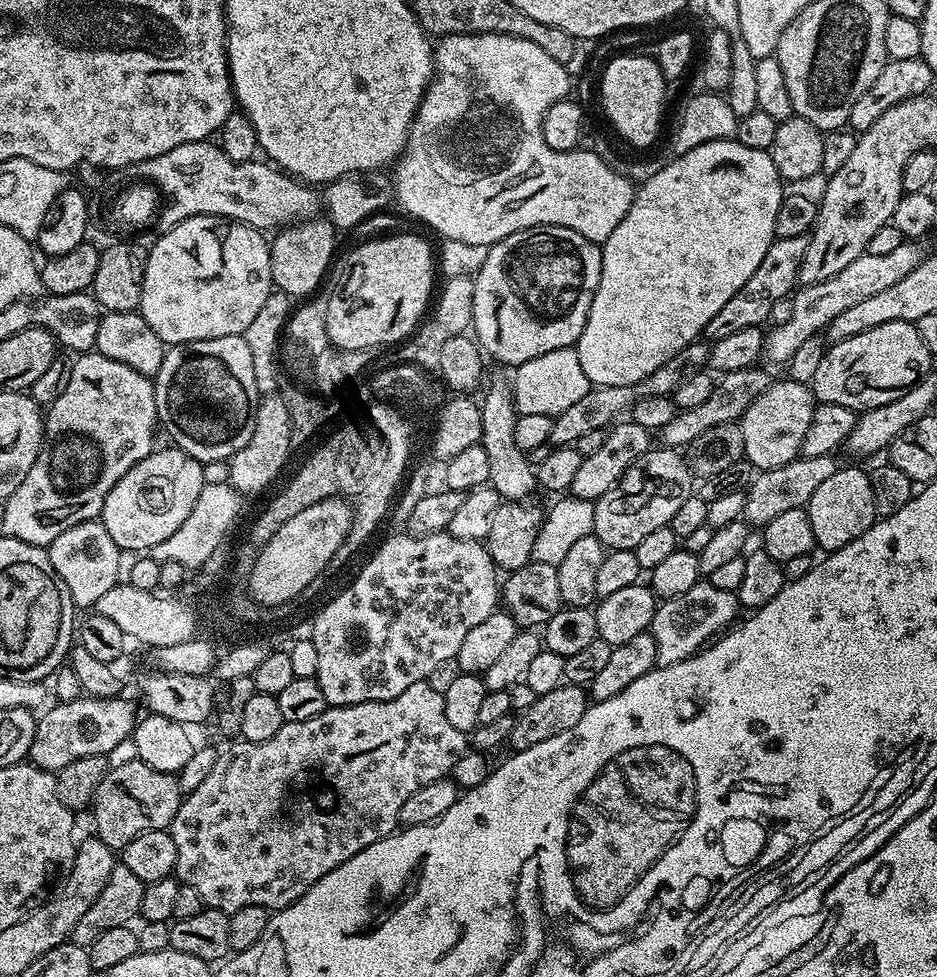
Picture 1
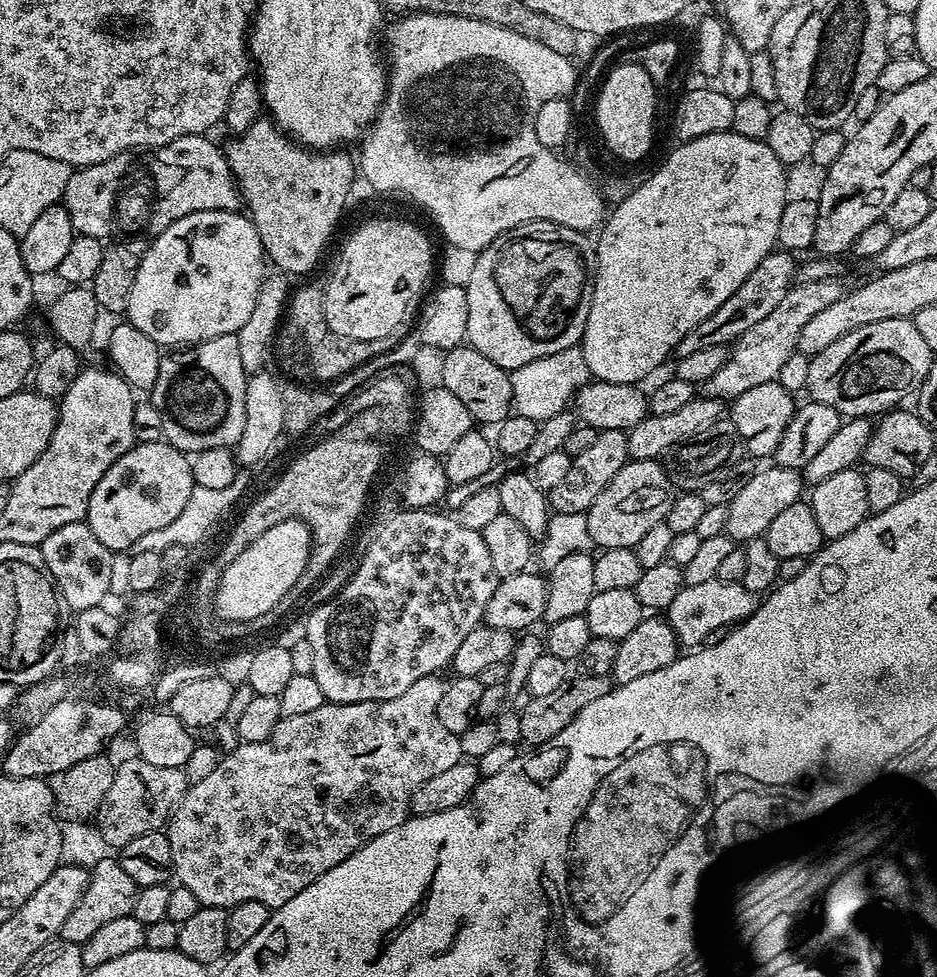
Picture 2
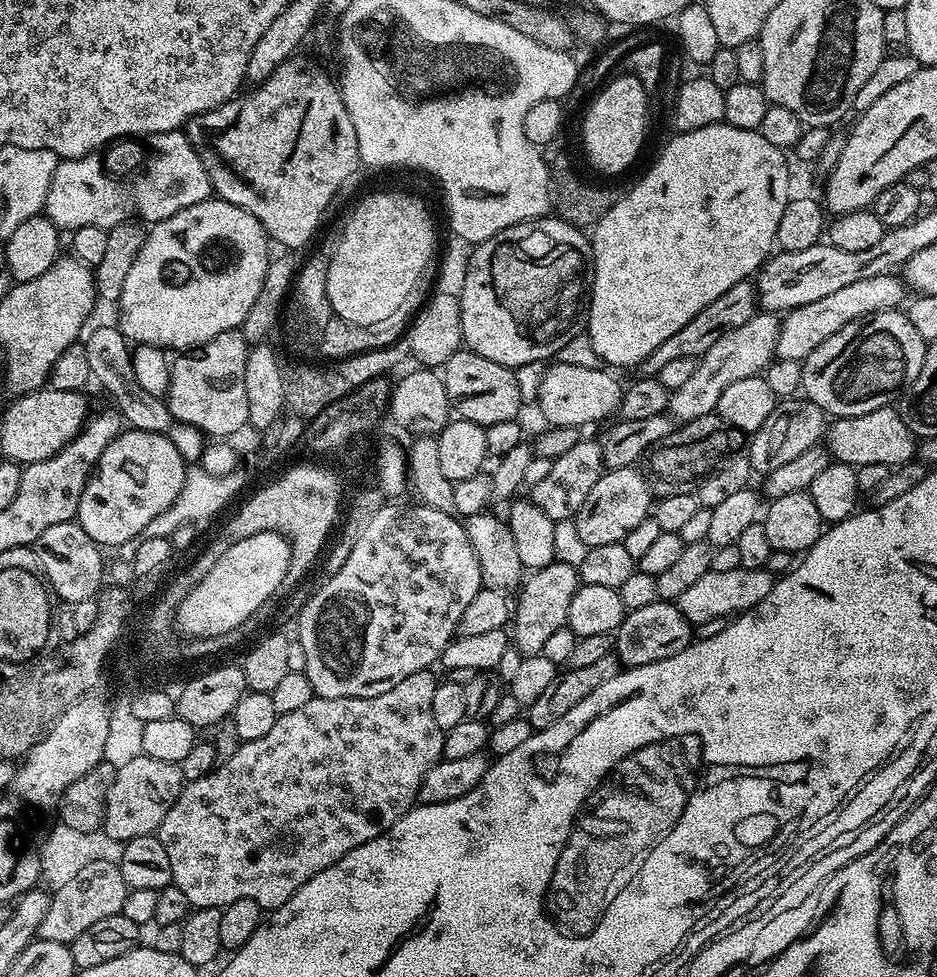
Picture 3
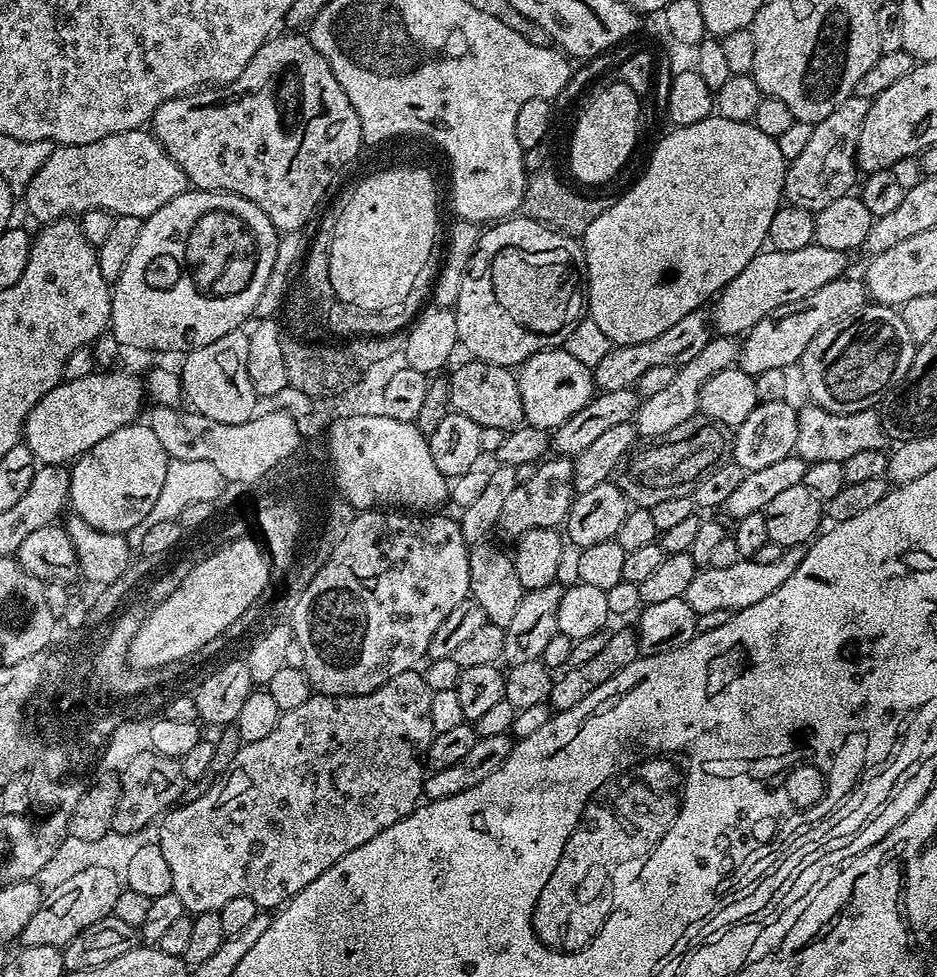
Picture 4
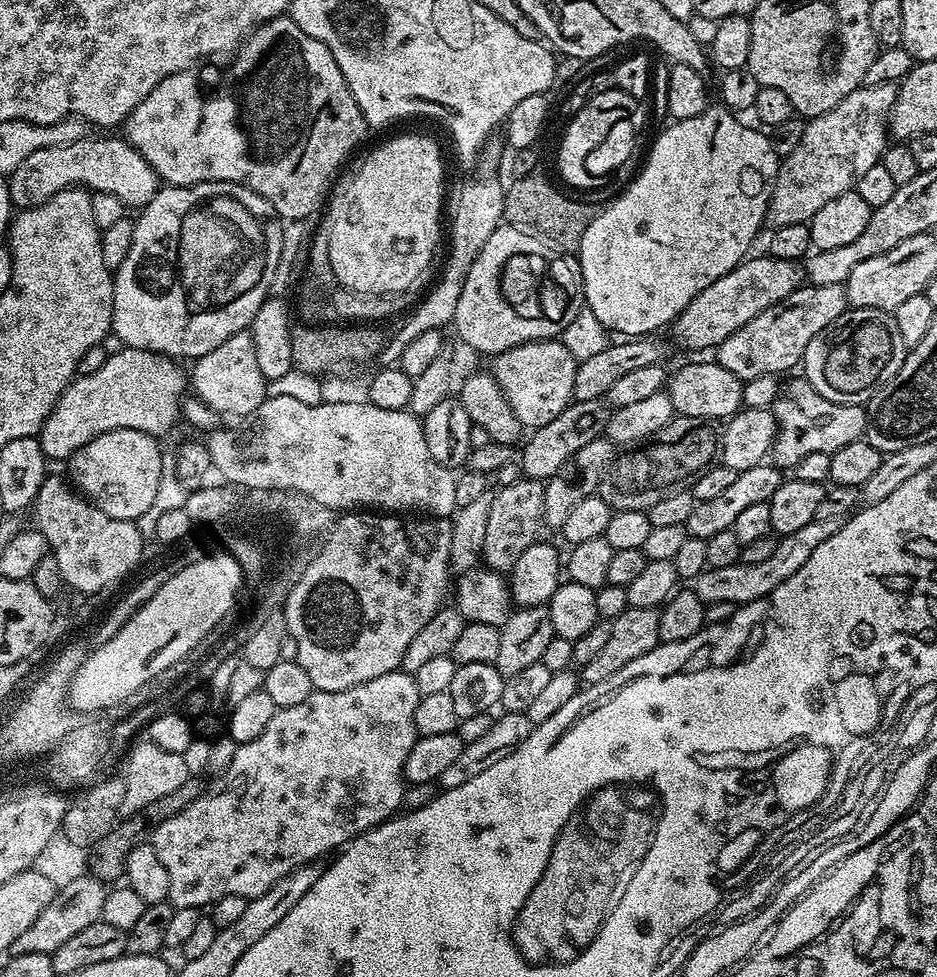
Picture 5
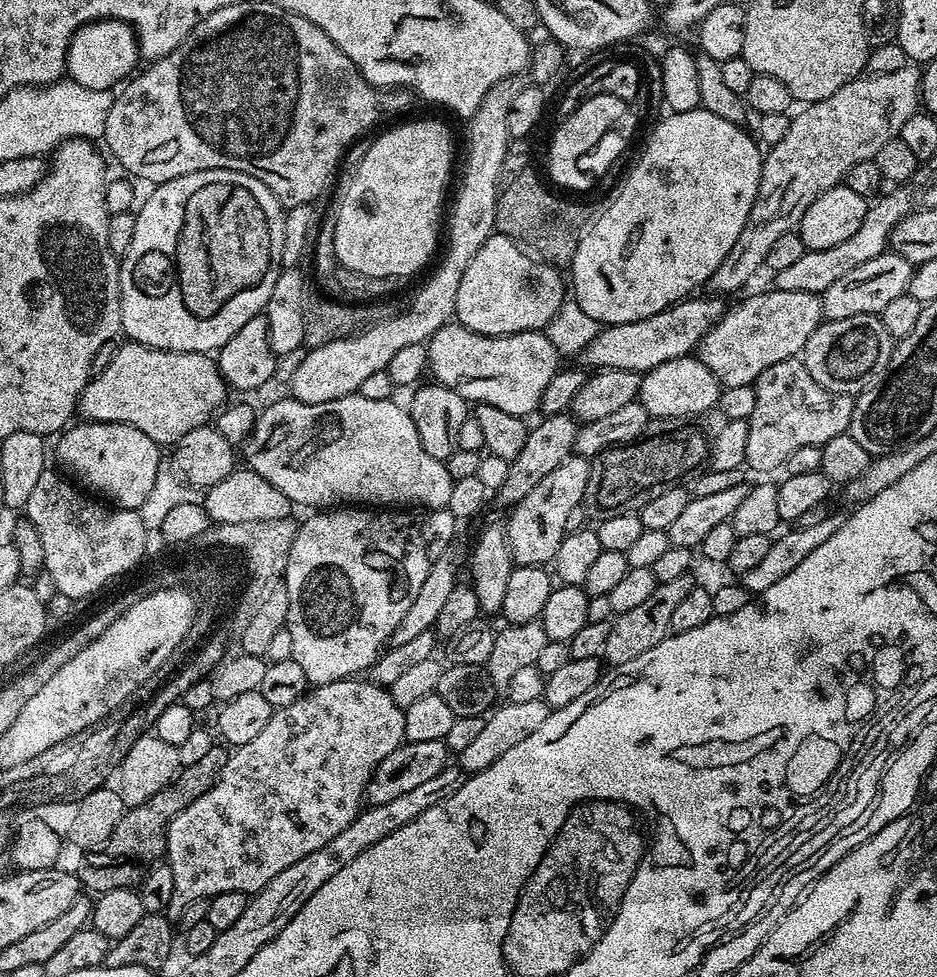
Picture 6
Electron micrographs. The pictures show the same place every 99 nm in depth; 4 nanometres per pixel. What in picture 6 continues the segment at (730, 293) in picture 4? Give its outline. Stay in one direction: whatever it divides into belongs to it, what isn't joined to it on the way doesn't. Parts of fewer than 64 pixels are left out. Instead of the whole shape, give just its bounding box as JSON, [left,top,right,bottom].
[578,294,726,374]

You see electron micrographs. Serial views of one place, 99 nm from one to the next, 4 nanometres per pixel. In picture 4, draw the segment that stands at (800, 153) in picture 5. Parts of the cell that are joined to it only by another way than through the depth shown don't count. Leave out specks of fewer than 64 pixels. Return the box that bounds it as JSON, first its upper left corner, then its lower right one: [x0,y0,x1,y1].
[784,94,869,214]

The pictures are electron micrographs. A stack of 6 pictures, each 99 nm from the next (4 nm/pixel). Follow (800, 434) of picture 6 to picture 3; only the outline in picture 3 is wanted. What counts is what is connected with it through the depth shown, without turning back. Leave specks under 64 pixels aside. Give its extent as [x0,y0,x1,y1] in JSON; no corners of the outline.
[826,407,918,468]

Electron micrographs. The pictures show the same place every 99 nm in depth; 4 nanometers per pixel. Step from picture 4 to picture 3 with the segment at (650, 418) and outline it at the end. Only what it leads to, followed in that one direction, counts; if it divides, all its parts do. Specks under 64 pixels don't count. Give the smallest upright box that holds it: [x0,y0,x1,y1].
[668,310,781,422]

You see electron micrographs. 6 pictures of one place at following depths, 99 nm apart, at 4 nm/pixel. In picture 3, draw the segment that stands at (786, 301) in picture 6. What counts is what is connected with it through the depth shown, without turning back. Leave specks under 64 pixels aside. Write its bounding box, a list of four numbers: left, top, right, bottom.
[776,275,906,362]

